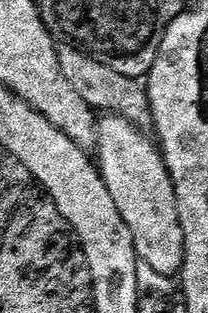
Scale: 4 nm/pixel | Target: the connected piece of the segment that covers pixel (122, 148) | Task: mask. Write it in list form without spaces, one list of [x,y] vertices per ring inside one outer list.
[[[101,115],[96,121],[94,156],[106,190],[110,190],[110,198],[114,198],[118,214],[122,214],[122,222],[126,222],[134,238],[138,259],[158,270],[158,274],[175,277],[182,266],[182,228],[178,226],[174,182],[170,182],[159,147],[144,136],[147,135],[141,129],[124,118]]]

